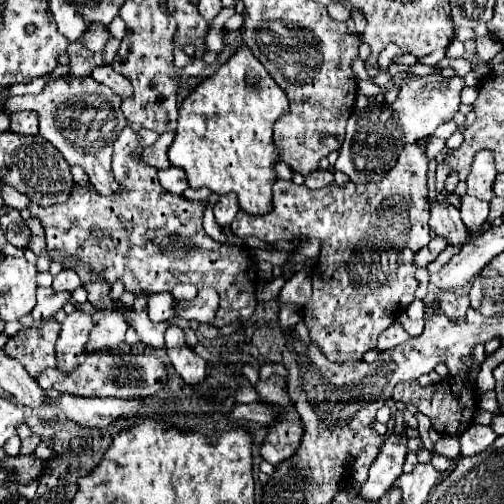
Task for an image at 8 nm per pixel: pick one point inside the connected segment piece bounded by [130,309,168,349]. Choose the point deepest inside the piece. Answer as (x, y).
(152, 334)

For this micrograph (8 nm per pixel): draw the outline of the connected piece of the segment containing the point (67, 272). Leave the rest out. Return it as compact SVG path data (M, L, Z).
M62 269L56 277L54 277L54 283L52 283L52 289L54 291L74 291L82 285L80 277L72 271L72 269Z

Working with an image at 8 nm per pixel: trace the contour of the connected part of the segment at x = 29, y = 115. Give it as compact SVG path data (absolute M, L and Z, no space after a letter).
M32 111L12 113L10 131L18 133L18 135L38 135L38 117Z

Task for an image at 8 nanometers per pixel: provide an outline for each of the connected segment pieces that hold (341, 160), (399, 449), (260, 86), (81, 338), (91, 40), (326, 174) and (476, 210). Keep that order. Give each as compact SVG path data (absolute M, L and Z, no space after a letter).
M406 73L406 79L400 83L400 91L394 103L368 105L366 109L356 109L346 127L346 139L340 149L340 157L336 161L336 169L346 173L354 183L376 183L382 175L394 167L400 149L416 143L422 137L434 133L434 129L450 121L460 105L460 89L464 87L462 77L442 77L440 73L430 73L426 77L418 77L414 73Z
M390 435L382 441L382 449L374 465L370 467L368 479L360 489L360 499L364 501L378 501L398 479L404 467L404 457L406 457L406 437L396 437Z
M240 45L236 53L210 77L200 81L180 105L180 119L174 143L168 149L170 163L186 171L192 189L208 187L214 193L234 191L240 201L240 209L250 215L264 215L272 207L272 183L276 179L274 163L278 155L272 145L272 127L278 117L288 113L286 93L274 83L268 71L258 63L246 45Z
M74 311L70 313L64 323L62 323L62 331L56 343L56 357L58 357L58 371L62 373L72 373L74 367L78 367L78 357L84 353L86 349L86 341L88 341L88 333L92 331L92 319L86 313Z
M92 25L92 27L94 27L94 31L90 35L86 35L86 47L90 47L90 51L96 51L106 45L108 31L102 25Z
M316 169L312 175L304 177L304 185L306 185L308 189L326 187L326 185L330 185L332 181L334 181L334 177L332 177L332 173L330 173L328 169Z
M462 195L460 197L460 211L462 211L462 221L466 223L466 227L470 231L478 231L478 227L486 221L488 217L488 209L490 209L490 203L488 201L482 201L482 199L476 199L472 195Z

